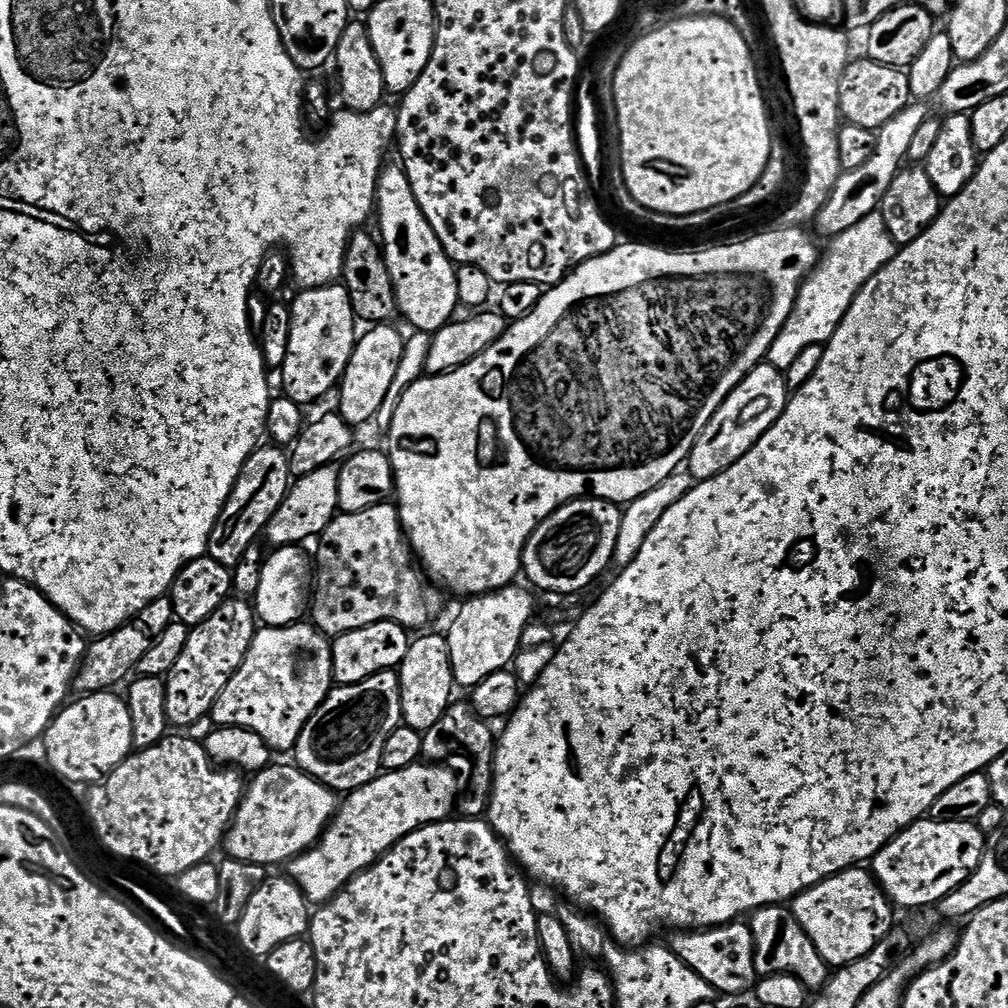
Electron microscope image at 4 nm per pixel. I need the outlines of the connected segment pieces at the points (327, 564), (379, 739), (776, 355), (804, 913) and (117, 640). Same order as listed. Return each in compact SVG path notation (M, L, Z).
M385 502L357 512L340 512L318 537L316 546L310 620L322 635L335 638L387 620L401 624L407 630L424 630L429 627L428 619L432 616L432 604L428 601L429 585L404 534L400 509L395 503Z
M399 671L378 672L357 684L333 687L302 730L294 749L295 763L337 794L366 786L381 775L382 749L386 738L401 727L401 714Z
M879 210L867 214L866 218L862 218L845 233L831 237L829 244L832 245L829 246L828 252L826 248L820 259L816 261L812 273L805 278L804 285L798 290L794 310L790 310L790 318L786 318L786 326L782 326L778 338L774 338L774 346L770 346L768 351L767 363L774 365L779 372L787 373L788 368L794 366L794 358L798 358L798 354L802 354L802 350L806 350L810 346L828 343L829 338L838 330L846 310L850 310L854 298L858 298L862 286L866 286L866 282L870 282L870 278L874 278L874 274L878 274L878 270L882 270L882 266L889 264L898 251L898 245L894 242L894 238L890 238L890 229L886 226L886 218L882 218Z
M864 866L848 868L837 876L826 878L797 896L790 907L818 954L836 970L870 954L894 928L894 905L876 877Z
M171 595L154 598L154 602L150 602L150 606L146 609L147 616L149 622L152 623L151 634L146 629L139 628L139 623L133 622L123 624L118 630L107 632L105 636L97 636L89 643L84 660L76 671L74 688L77 693L87 694L115 689L117 687L115 684L122 683L123 685L136 672L138 662L142 662L146 650L150 650L154 637L160 636L162 630L166 630L166 626L170 626L176 620Z

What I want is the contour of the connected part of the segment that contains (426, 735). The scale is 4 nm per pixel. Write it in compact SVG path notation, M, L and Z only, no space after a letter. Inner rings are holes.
M453 702L446 714L438 718L435 726L430 726L422 735L423 759L428 762L448 762L451 756L465 756L472 763L472 773L468 776L468 789L458 796L458 812L464 818L480 818L488 811L494 786L494 766L496 760L497 733L492 733L493 725L476 715L467 703Z

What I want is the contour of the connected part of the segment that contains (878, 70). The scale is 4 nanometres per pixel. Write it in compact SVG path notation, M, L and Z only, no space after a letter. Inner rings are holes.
M867 58L853 59L842 74L842 82L838 86L841 117L856 127L879 130L895 116L903 117L908 103L913 103L913 100L905 69L882 66Z

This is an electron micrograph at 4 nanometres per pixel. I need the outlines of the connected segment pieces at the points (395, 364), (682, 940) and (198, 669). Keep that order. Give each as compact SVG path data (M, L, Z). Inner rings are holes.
M391 323L377 324L367 329L368 333L361 335L356 341L356 349L346 366L346 374L340 379L338 393L340 392L340 405L338 411L340 417L346 423L359 426L368 424L384 408L384 403L388 400L388 395L392 392L392 387L396 384L396 375L400 372L400 363L404 360L404 336L398 329L392 328Z
M733 922L722 924L718 928L707 930L684 930L670 942L670 949L679 959L710 984L716 994L725 992L728 996L736 996L739 992L751 993L758 983L758 973L756 970L756 934L751 927L744 922Z
M230 598L206 622L189 631L186 650L182 650L174 670L166 677L166 714L169 725L176 730L188 730L191 724L207 717L215 700L246 658L256 636L258 619L255 607L247 599Z

